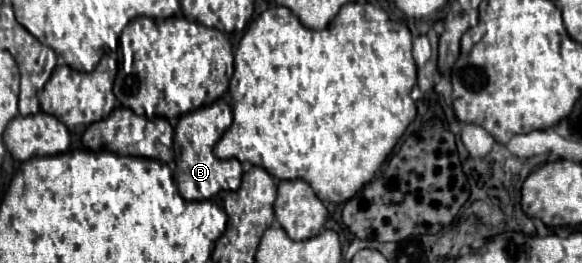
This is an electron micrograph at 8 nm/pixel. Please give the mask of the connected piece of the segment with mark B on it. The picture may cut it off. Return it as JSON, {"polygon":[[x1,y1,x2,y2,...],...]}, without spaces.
{"polygon":[[224,99,216,101,214,105,202,107,198,111,192,111,192,113,188,113,188,115,179,118,174,130,174,142,172,146,176,165,178,165,176,166,174,177,178,191,185,200,212,199,218,191,236,191,240,187,243,176,241,163,234,158,229,159,229,162,224,162,212,153,212,147,218,143,218,139,224,135,224,131,230,127,230,123,232,123,232,111,230,111,230,107,228,107,228,103]]}

